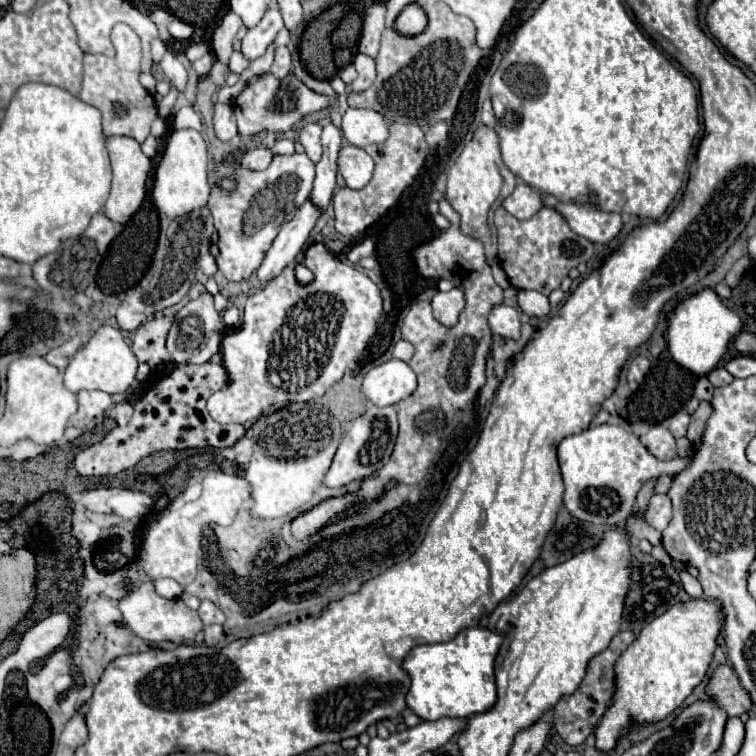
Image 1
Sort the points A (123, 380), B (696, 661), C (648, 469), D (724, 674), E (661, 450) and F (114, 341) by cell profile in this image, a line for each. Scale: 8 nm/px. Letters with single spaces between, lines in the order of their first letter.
A F
B
C
D
E

